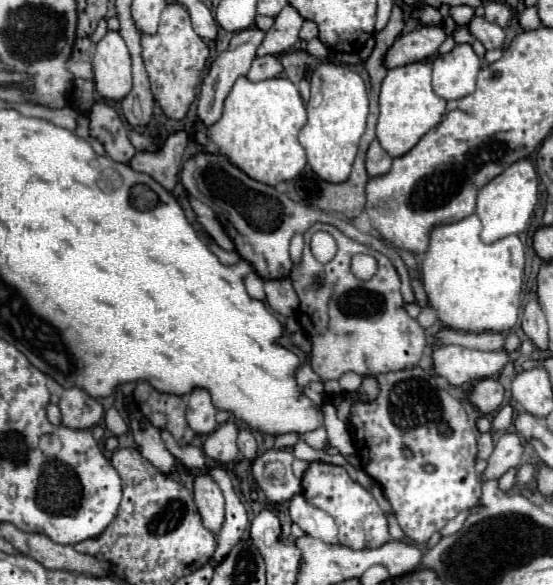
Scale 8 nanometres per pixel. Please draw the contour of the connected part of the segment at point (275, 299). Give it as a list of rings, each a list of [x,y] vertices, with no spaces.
[[[288,278],[282,280],[266,280],[266,302],[272,310],[276,310],[282,316],[290,316],[298,310],[298,296],[290,284]]]

